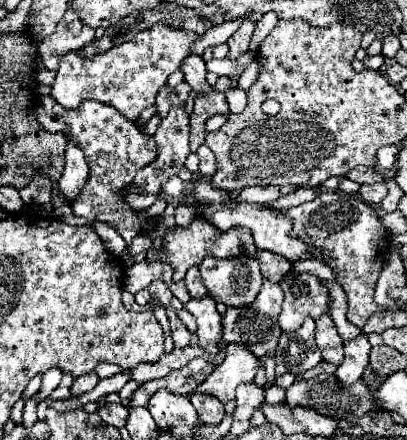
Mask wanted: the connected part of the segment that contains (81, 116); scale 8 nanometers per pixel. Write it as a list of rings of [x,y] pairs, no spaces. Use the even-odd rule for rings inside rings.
[[[42,96],[36,108],[36,118],[42,124],[42,128],[46,128],[48,132],[56,132],[56,130],[66,132],[70,140],[78,142],[78,146],[84,150],[86,162],[90,164],[90,178],[82,188],[82,196],[74,200],[72,212],[76,216],[102,220],[110,224],[114,230],[118,230],[120,234],[128,234],[126,228],[136,228],[134,234],[140,234],[142,226],[146,224],[146,218],[138,218],[138,212],[130,212],[122,196],[122,186],[134,180],[138,168],[144,168],[154,160],[156,156],[154,140],[144,136],[134,122],[122,120],[116,108],[92,100],[82,102],[74,112],[66,112],[64,108],[58,108],[58,104],[54,104],[52,96]]]

